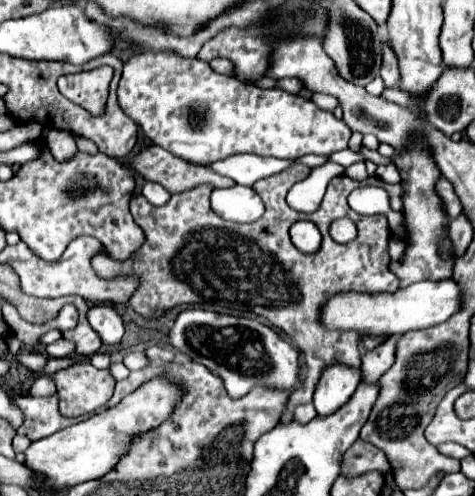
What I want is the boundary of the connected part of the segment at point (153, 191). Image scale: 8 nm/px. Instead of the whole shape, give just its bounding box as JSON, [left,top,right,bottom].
[142,182,170,206]

